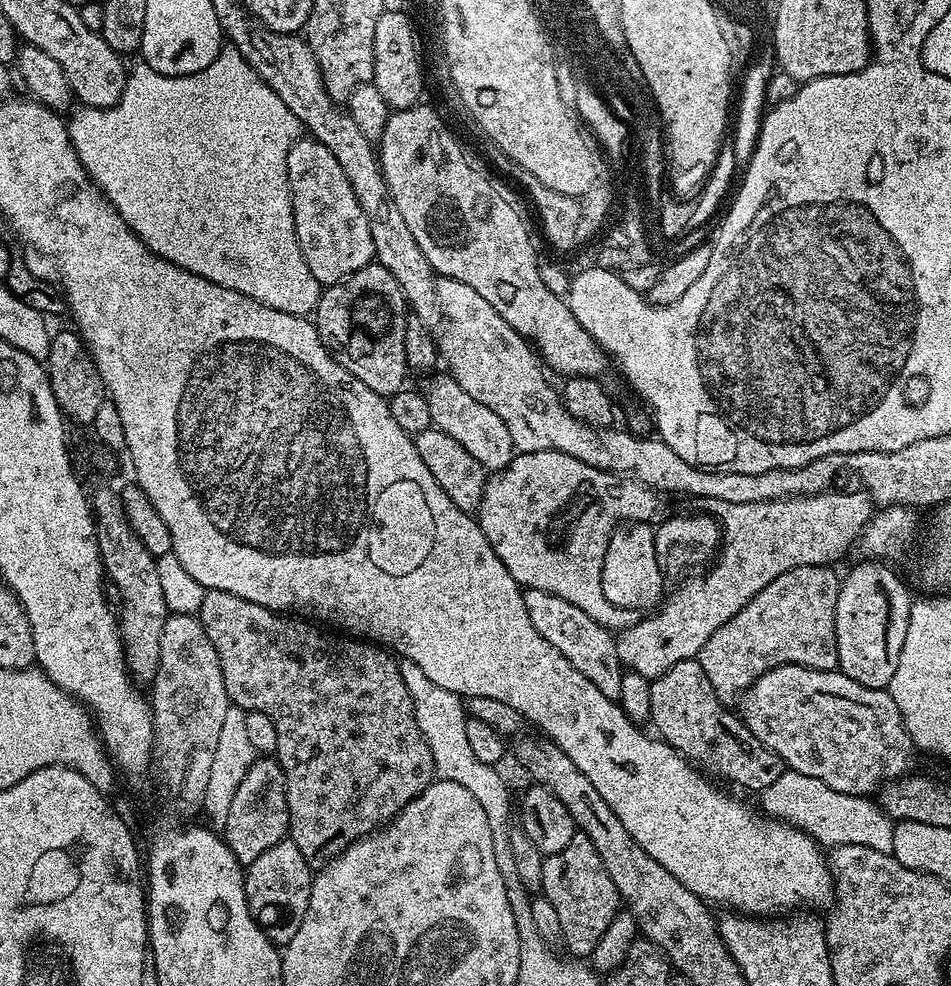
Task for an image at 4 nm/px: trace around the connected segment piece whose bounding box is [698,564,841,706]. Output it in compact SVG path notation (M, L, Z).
M798 566L778 574L770 586L758 590L730 622L718 626L699 654L708 684L723 704L735 705L758 678L783 664L797 664L823 672L838 665L836 607L841 577L835 567Z

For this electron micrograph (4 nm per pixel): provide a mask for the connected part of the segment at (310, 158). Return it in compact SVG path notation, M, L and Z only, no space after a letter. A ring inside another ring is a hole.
M301 138L294 142L290 154L286 158L288 185L292 191L294 210L294 230L298 238L298 246L302 250L302 258L306 258L306 266L310 266L310 274L321 284L327 286L337 284L350 274L362 270L367 264L375 261L374 238L370 238L370 222L366 222L366 213L362 210L362 202L358 202L358 194L354 194L354 186L350 178L346 178L346 170L338 166L338 158L322 142L311 138Z

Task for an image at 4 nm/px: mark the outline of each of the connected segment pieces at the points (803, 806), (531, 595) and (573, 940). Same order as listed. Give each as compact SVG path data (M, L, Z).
M788 768L760 794L760 800L765 815L794 825L822 846L867 846L878 853L891 853L893 850L895 821L881 810L877 801L869 797L842 794L841 791L830 789L818 778L798 774Z
M533 588L523 589L523 593L526 614L530 614L530 622L534 622L534 630L538 630L538 634L542 634L542 638L546 638L546 642L550 642L550 646L554 646L554 650L558 650L558 654L562 654L562 658L566 658L566 662L570 662L570 666L574 666L574 670L582 674L582 678L590 678L590 682L594 682L594 686L598 686L598 690L602 690L606 698L619 701L624 672L618 658L616 636L609 629L598 626L598 622L594 622L594 618L589 618L584 611L578 610L578 606L566 602L566 598L558 598L558 594L546 594L546 590Z
M577 834L562 850L545 855L540 888L558 913L563 947L569 948L573 957L591 957L594 946L606 934L606 926L610 926L622 904L614 882L610 882L610 874L606 874L606 866L602 866L602 858L598 858L598 850L594 850L594 842Z

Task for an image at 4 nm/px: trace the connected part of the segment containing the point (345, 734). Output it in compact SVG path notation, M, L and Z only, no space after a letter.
M208 590L204 593L204 601L198 613L206 636L218 650L218 660L222 662L222 674L226 682L226 694L235 707L250 712L267 714L274 722L274 730L278 730L278 746L274 759L282 766L286 786L286 802L288 803L288 836L302 850L302 858L314 870L328 864L335 856L341 856L355 840L361 840L376 829L384 827L394 819L436 776L434 758L430 754L430 746L426 746L426 738L422 738L422 730L418 730L418 722L414 718L414 706L410 698L410 690L406 690L406 682L402 682L402 670L397 657L391 651L353 638L348 634L337 634L325 630L304 618L292 614L273 612L266 606L258 606L258 602L246 602L246 598L238 598L234 594L226 594L222 590Z

